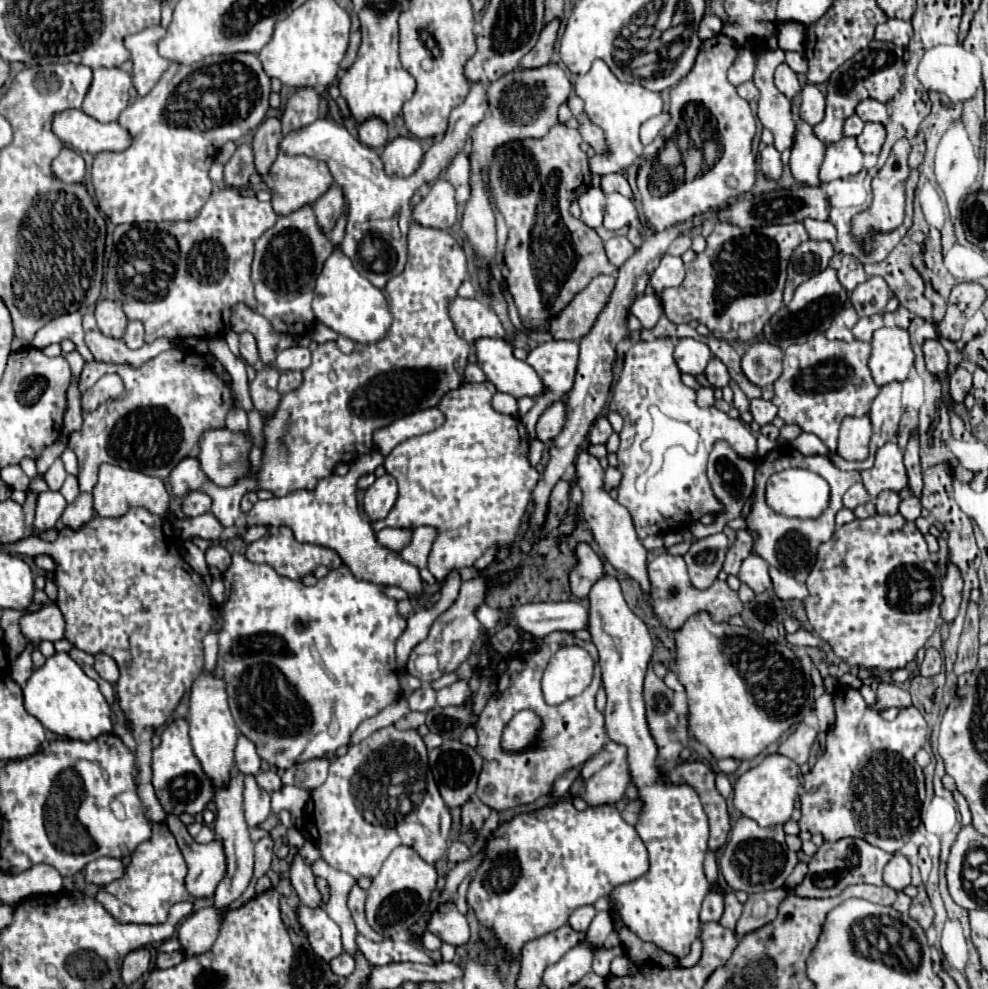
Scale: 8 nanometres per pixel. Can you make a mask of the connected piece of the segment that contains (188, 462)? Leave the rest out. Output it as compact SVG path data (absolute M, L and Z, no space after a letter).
M185 458L181 460L175 470L169 474L169 484L175 496L187 496L189 492L195 492L205 482L205 474L201 474L197 458Z

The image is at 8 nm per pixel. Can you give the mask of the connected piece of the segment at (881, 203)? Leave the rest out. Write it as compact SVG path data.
M901 138L895 142L885 166L875 174L873 178L873 204L863 210L861 214L855 216L853 220L853 236L863 242L863 248L869 250L869 234L871 232L889 232L901 226L903 222L903 210L905 210L905 182L909 176L909 166L907 166L907 156L909 156L911 144L907 138Z

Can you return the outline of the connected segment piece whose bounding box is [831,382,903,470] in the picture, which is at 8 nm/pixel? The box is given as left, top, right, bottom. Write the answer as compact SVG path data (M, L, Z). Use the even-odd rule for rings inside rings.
M891 382L891 384L881 388L881 392L877 394L877 398L871 404L869 418L873 433L869 443L870 456L862 462L851 462L833 454L831 462L839 470L867 470L867 468L872 468L875 461L875 452L889 440L897 438L901 414L903 414L901 384Z

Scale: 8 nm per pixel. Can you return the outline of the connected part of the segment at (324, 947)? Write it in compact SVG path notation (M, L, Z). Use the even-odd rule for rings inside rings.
M301 906L299 922L301 922L303 930L307 932L313 952L317 956L321 956L325 962L331 962L335 956L343 954L339 926L327 916L327 912L323 908Z

